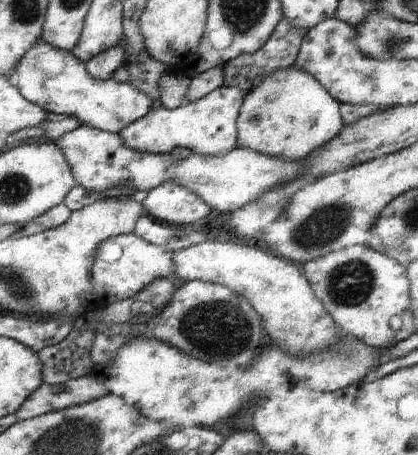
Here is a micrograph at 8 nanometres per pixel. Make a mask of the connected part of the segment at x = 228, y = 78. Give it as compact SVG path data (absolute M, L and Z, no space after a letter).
M283 16L262 48L252 54L240 55L222 67L223 85L225 87L236 87L238 90L248 93L254 87L259 86L270 73L294 66L306 32L307 30L290 24L289 19Z

